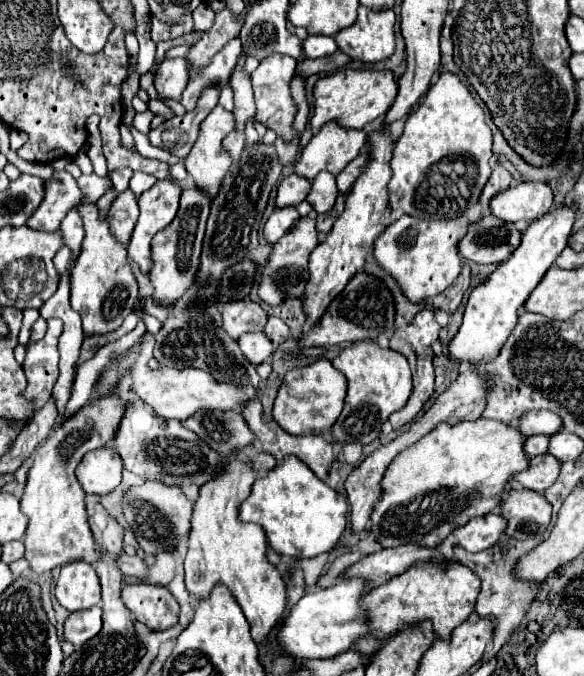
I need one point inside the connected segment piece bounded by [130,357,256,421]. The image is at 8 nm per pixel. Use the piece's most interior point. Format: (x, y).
(173, 393)

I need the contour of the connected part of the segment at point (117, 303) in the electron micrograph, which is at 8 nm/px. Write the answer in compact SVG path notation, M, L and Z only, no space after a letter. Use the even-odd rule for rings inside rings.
M80 207L84 219L84 241L76 265L70 271L70 305L82 317L86 335L116 331L138 299L138 285L126 247L110 231L108 219L100 219L98 207Z

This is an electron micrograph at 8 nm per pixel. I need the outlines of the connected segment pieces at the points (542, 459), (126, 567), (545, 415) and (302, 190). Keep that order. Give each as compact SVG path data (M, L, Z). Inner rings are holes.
M536 455L530 459L528 469L512 475L514 481L522 483L524 489L532 489L538 493L544 493L544 489L548 489L556 477L560 473L560 465L558 461L552 459L552 455Z
M122 553L120 557L118 557L118 567L120 567L120 571L124 573L124 575L132 575L132 577L138 577L138 579L146 579L146 573L148 573L148 567L144 565L144 561L138 557L138 555L134 555L134 557L130 557L130 555L126 555L126 553Z
M526 411L520 417L518 431L522 435L552 435L556 429L560 429L560 417L552 411Z
M288 175L286 179L282 179L282 183L276 189L276 207L296 207L298 203L302 203L310 191L310 181L300 179L298 175Z

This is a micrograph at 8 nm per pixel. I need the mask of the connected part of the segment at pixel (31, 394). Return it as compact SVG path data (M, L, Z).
M48 319L48 331L44 339L26 345L24 373L28 387L24 395L36 401L36 409L44 405L44 399L52 393L52 387L58 379L58 337L62 333L60 319Z

